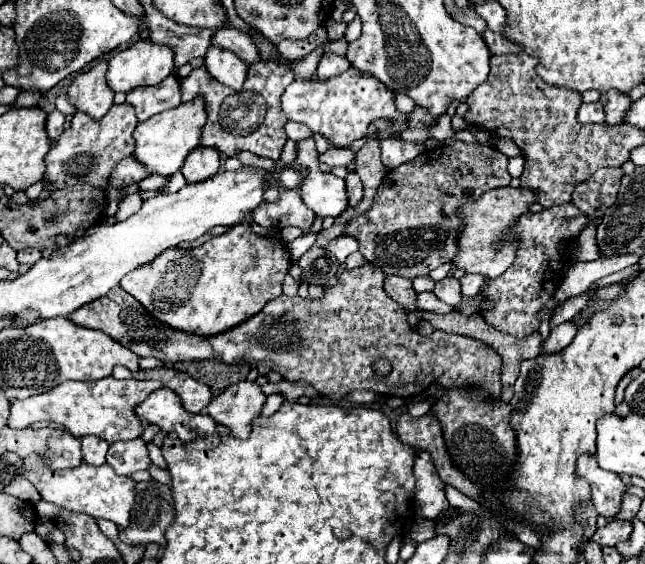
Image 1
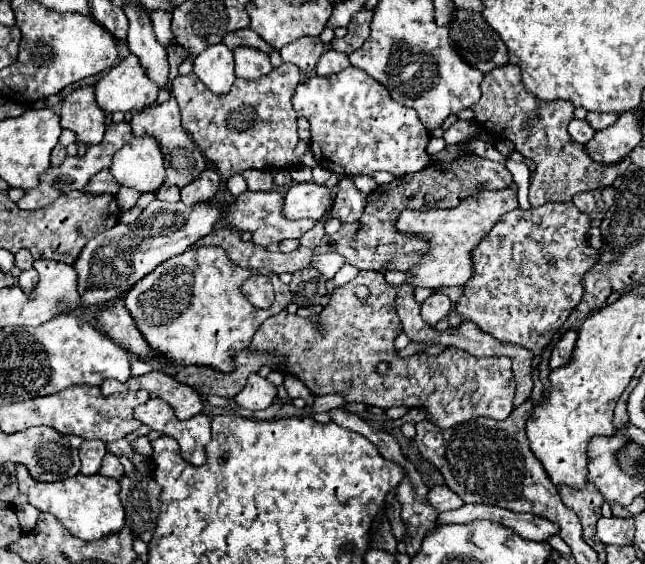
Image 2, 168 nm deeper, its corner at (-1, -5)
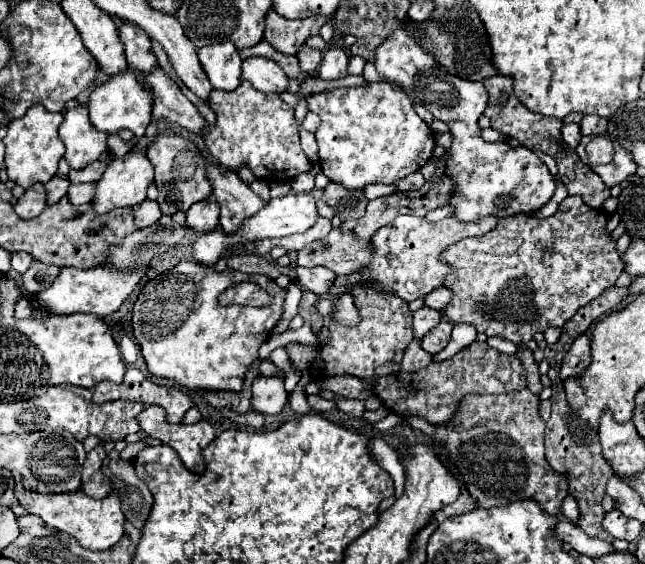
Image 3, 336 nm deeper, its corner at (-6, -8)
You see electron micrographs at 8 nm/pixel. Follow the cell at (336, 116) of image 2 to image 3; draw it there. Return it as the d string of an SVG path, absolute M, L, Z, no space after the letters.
M367 82L357 88L335 88L331 92L309 94L307 108L321 118L315 132L319 144L319 158L323 174L345 188L363 188L365 184L393 184L411 172L421 170L431 160L435 150L435 138L431 128L417 116L413 102L389 82Z

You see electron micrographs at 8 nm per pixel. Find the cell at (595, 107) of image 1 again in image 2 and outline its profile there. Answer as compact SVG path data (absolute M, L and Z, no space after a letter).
M572 119L572 121L570 121L570 125L568 125L568 133L570 133L572 141L582 143L582 145L588 143L588 141L592 139L592 135L594 135L592 127L588 125L588 121L578 121L578 119Z

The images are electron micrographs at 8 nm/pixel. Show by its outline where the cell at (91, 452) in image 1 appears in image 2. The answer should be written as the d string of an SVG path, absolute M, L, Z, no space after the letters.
M84 441L80 447L80 461L82 461L80 473L96 475L104 455L106 455L106 445L102 441Z

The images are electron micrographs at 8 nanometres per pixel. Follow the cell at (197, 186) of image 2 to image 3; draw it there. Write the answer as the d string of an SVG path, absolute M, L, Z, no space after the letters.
M211 196L209 200L195 202L193 208L187 210L187 226L193 230L209 232L215 230L217 224L219 224L219 204L215 196Z

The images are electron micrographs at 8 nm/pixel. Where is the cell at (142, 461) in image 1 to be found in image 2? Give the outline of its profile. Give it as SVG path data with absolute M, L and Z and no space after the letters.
M112 453L104 455L104 461L100 465L100 475L112 477L112 479L120 479L124 475L124 467L120 465L120 461L118 461L116 455L112 455Z

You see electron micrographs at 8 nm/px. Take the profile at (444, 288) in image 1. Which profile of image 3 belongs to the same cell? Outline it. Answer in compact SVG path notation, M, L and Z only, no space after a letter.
M423 306L421 310L413 312L413 332L415 338L423 338L431 328L435 328L443 320L443 312Z

